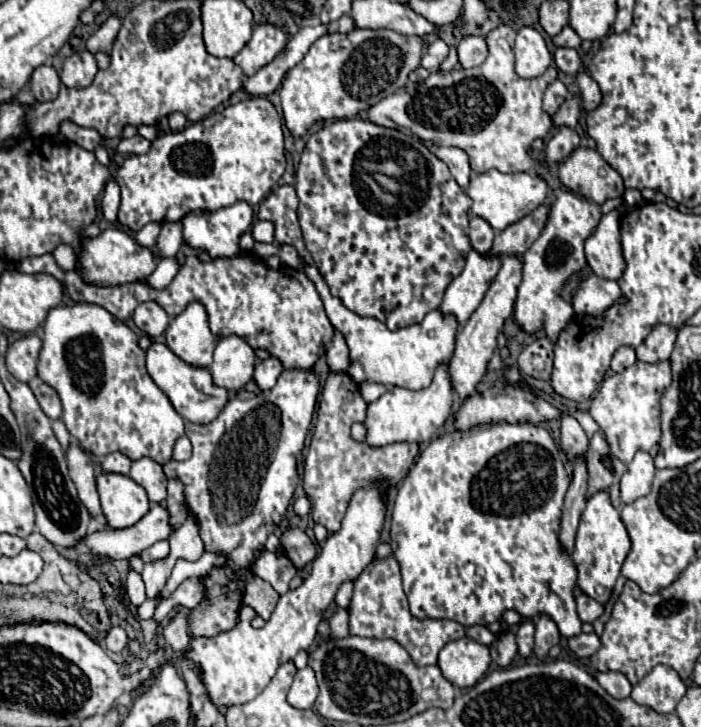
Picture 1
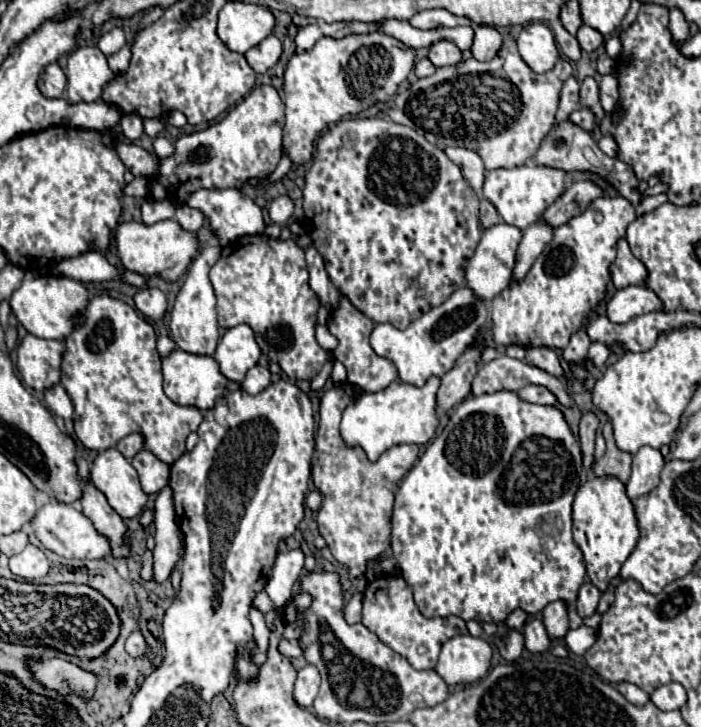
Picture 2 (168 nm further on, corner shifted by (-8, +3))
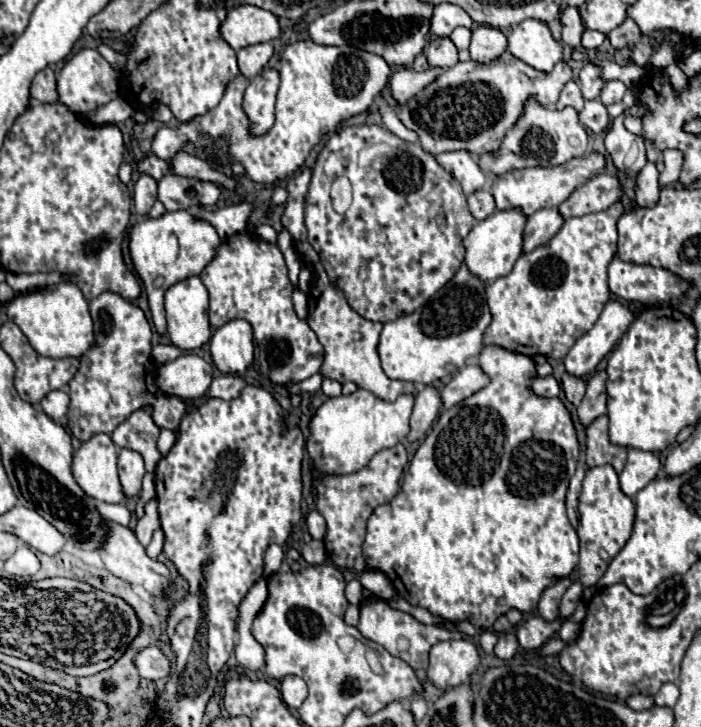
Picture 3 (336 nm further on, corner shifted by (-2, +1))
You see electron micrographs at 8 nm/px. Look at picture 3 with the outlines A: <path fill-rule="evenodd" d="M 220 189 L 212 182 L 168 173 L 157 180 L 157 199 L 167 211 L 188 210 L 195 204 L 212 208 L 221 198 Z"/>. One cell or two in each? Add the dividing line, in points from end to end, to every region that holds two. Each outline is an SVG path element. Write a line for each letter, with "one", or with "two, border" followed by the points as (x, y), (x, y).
A: one

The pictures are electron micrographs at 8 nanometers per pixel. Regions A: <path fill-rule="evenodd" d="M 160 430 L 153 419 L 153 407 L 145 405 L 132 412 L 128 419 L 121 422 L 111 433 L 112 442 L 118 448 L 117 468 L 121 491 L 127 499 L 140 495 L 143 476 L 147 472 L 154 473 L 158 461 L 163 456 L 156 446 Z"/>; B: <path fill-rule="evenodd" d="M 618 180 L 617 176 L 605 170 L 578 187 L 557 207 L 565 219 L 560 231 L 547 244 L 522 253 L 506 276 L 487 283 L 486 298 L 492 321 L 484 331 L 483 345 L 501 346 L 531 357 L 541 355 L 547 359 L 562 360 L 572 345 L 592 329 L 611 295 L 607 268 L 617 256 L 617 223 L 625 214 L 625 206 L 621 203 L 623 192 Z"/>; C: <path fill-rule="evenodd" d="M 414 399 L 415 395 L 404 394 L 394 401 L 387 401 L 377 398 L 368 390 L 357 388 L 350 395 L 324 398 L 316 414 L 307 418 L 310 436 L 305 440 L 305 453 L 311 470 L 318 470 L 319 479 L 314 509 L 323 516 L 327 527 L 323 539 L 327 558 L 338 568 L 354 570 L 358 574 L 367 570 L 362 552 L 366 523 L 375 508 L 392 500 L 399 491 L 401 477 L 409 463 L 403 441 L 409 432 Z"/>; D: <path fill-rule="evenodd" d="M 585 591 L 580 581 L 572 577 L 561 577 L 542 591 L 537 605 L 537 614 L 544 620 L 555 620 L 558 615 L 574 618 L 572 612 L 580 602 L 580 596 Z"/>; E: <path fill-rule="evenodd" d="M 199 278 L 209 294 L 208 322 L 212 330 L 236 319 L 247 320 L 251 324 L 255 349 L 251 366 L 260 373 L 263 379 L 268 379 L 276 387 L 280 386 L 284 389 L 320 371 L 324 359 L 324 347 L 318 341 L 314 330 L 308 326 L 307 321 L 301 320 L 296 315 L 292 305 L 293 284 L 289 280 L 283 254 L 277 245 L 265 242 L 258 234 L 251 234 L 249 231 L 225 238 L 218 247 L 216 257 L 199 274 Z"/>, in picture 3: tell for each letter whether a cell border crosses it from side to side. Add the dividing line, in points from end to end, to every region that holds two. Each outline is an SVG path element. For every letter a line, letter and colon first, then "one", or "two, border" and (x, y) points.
A: two, border (118, 448), (127, 447), (133, 449), (143, 460), (146, 472)
B: two, border (620, 202), (616, 201), (600, 211), (567, 217), (565, 219)
C: two, border (402, 443), (381, 449), (365, 466), (351, 473), (318, 476)
D: two, border (574, 579), (560, 596), (558, 604), (559, 614)
E: one

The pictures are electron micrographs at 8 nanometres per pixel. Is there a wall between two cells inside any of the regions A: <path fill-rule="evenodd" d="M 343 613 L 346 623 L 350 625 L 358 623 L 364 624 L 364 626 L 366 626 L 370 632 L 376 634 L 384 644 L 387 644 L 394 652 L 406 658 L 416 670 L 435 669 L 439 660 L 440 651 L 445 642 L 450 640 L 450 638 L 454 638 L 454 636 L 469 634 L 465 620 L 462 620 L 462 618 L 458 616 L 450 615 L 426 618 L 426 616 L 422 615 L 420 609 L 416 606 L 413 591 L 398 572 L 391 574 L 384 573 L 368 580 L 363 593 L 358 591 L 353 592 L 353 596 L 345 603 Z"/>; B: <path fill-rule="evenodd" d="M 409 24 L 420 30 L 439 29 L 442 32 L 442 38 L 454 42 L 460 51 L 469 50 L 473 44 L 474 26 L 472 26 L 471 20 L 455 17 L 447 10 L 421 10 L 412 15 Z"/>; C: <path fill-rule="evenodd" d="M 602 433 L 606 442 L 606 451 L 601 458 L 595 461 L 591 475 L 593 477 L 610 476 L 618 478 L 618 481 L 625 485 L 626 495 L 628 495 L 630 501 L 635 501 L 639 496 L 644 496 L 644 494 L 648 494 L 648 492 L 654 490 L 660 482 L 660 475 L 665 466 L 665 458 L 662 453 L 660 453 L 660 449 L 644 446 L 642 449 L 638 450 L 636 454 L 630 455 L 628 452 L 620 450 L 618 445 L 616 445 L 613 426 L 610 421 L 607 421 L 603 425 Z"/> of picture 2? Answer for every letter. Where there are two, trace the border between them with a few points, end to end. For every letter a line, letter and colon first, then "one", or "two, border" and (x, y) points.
A: two, border (363, 593), (361, 597), (361, 622)
B: two, border (471, 25), (463, 24), (440, 30)
C: two, border (633, 455), (630, 464), (630, 474), (626, 484)

